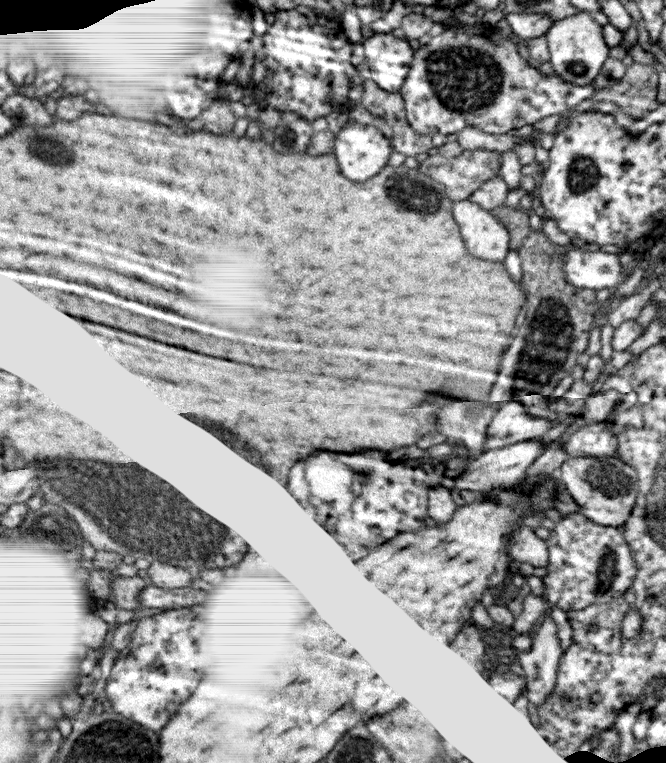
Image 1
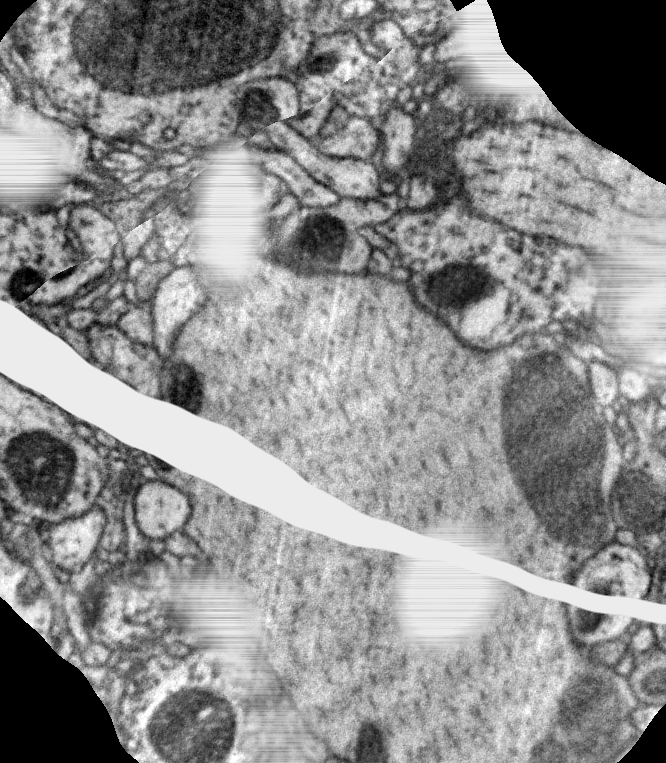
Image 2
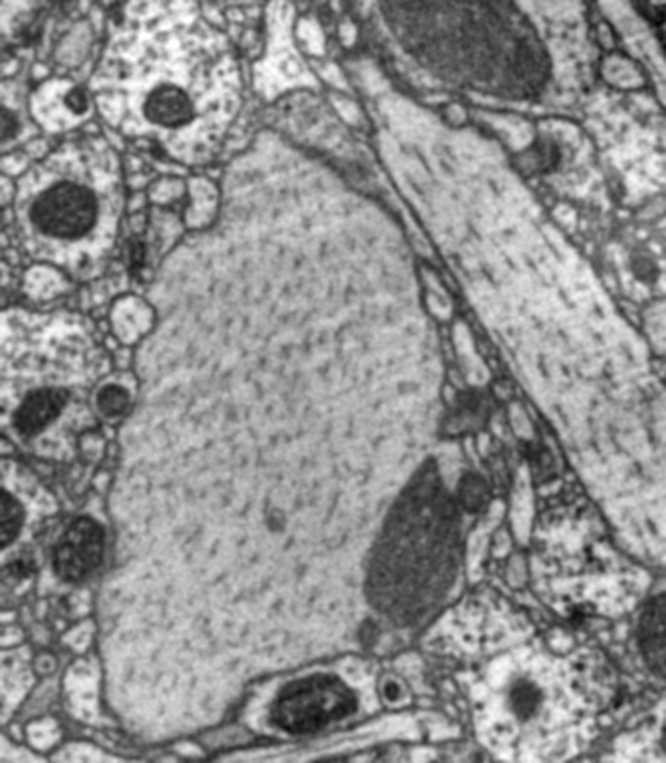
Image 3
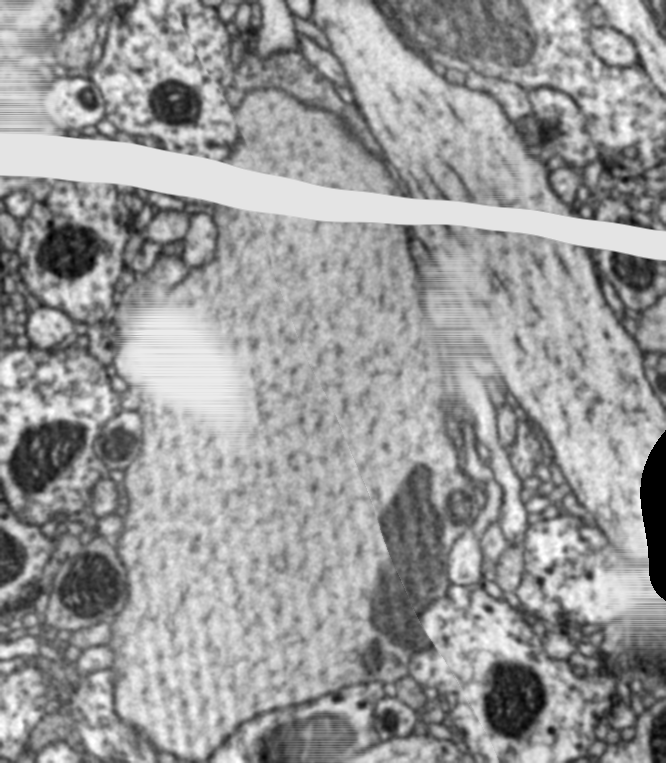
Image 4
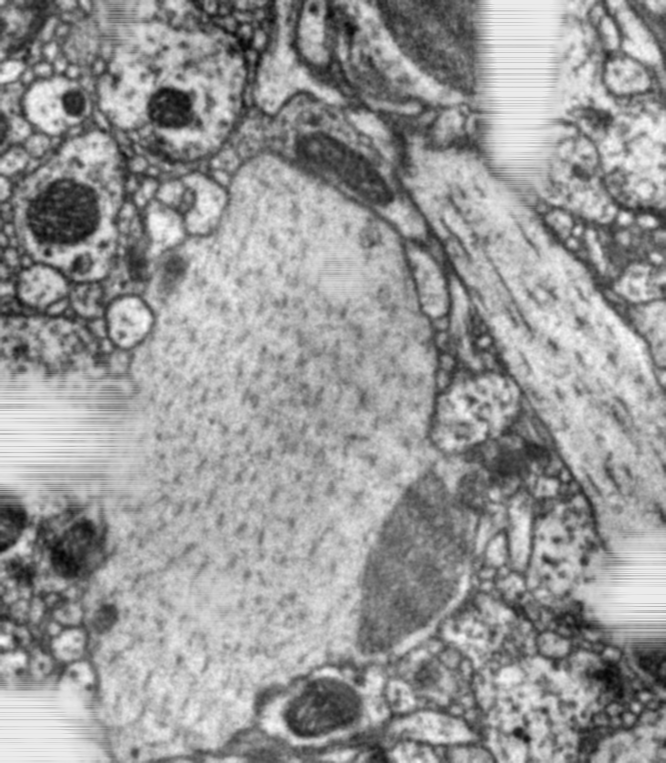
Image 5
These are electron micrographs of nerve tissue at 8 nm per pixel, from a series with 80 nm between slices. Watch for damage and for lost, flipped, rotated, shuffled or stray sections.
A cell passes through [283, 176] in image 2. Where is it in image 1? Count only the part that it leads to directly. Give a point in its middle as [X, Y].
[512, 425]

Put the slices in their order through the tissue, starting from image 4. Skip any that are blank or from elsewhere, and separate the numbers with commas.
4, 3, 5, 1, 2

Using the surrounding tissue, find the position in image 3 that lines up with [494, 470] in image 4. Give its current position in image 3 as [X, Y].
[504, 458]

